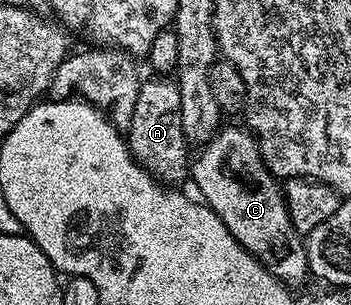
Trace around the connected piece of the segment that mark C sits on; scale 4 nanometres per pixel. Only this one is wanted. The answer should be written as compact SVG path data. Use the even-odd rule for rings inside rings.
M224 124L222 128L218 130L213 138L202 146L198 151L199 154L194 154L193 160L189 165L189 177L190 180L195 180L195 185L199 188L199 193L202 200L217 214L221 219L221 223L225 223L225 227L229 227L229 231L237 239L237 243L241 243L245 248L250 251L251 254L259 260L261 265L264 265L266 269L273 274L274 277L279 278L280 281L286 283L288 286L295 287L298 281L308 280L309 270L307 268L307 246L305 244L304 238L296 234L295 229L291 226L291 216L287 210L287 201L283 198L283 185L276 179L276 177L271 174L269 167L263 161L263 156L259 150L259 143L255 140L255 134L251 132L250 129L244 127L242 124L239 125L227 125Z

